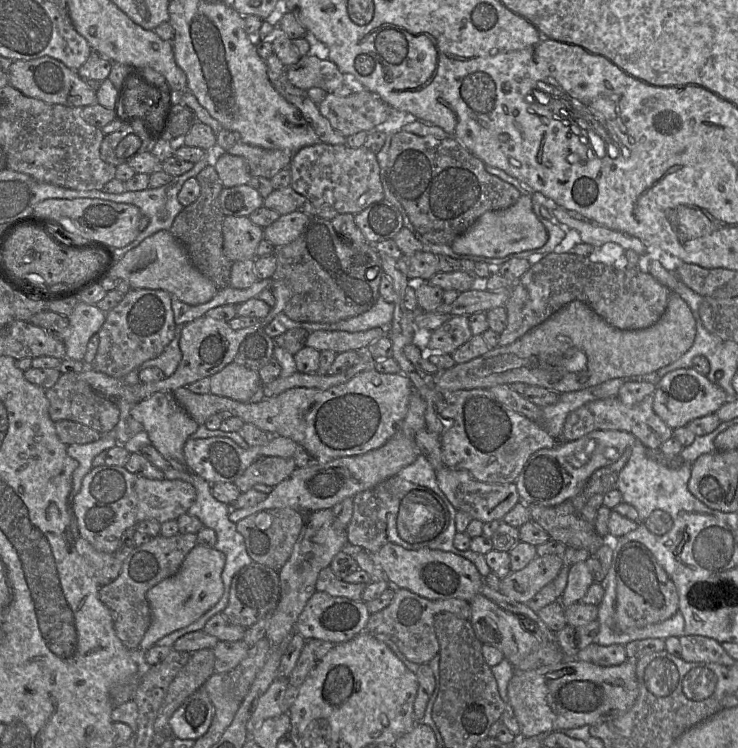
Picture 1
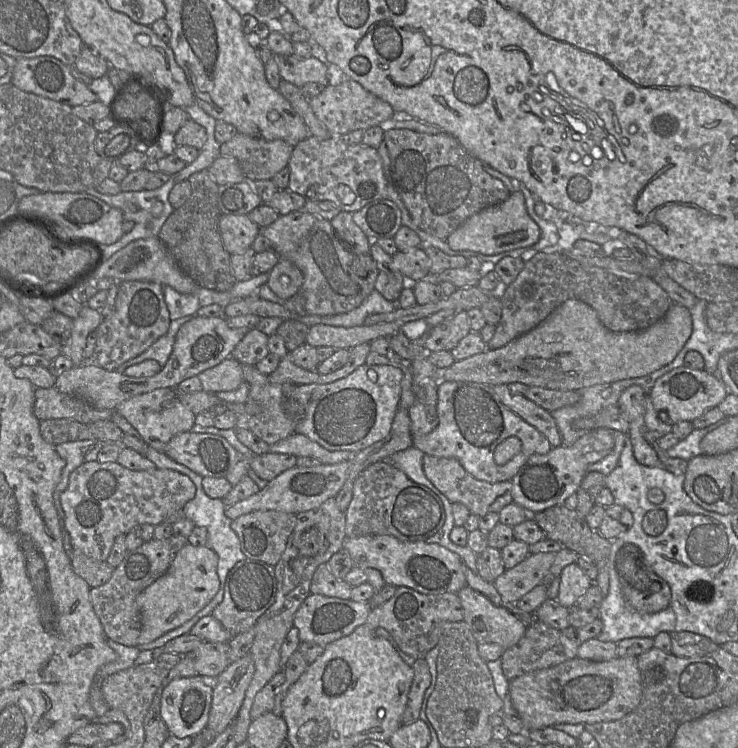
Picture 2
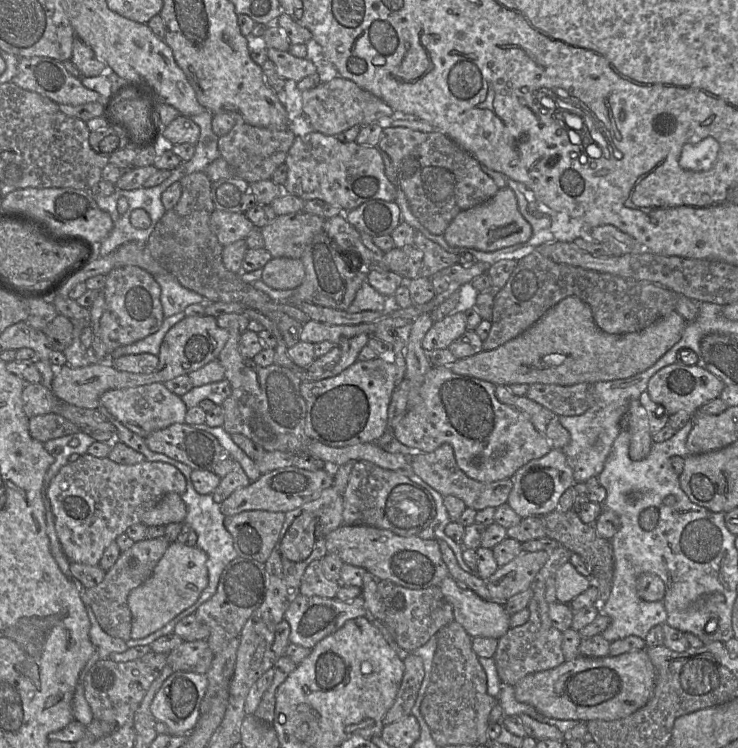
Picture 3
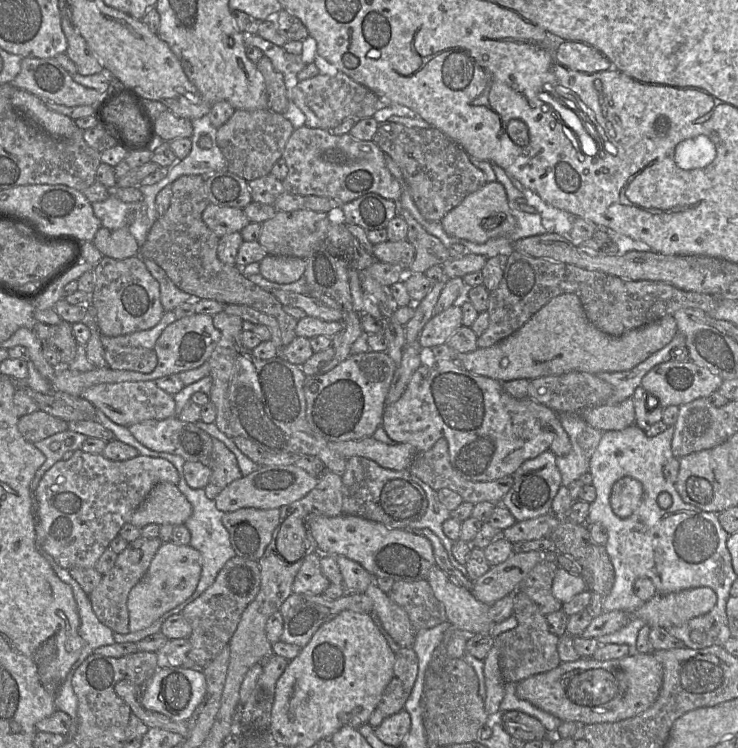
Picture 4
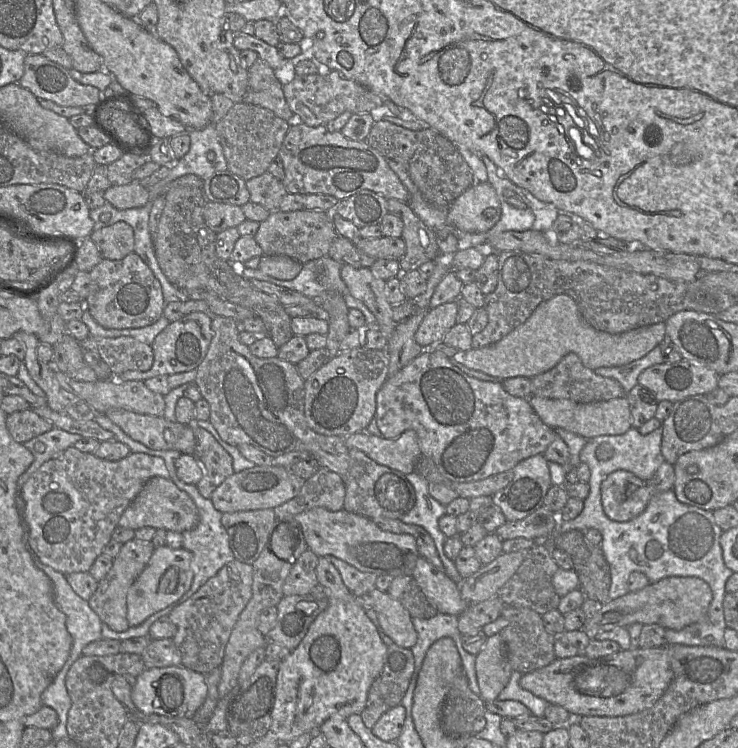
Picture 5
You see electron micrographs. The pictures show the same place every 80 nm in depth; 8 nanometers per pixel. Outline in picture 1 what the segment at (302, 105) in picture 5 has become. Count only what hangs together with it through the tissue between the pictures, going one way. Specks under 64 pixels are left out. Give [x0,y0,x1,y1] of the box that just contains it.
[318,89,392,138]

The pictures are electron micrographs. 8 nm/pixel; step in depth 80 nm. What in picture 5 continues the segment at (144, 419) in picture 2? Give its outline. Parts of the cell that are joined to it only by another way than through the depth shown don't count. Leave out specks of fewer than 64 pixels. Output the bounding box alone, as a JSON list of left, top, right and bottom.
[47,360,165,417]

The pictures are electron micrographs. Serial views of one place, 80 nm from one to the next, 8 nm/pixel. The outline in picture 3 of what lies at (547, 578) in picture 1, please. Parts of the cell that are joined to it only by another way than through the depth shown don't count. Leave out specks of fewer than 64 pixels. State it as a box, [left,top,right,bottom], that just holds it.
[486,551,549,602]

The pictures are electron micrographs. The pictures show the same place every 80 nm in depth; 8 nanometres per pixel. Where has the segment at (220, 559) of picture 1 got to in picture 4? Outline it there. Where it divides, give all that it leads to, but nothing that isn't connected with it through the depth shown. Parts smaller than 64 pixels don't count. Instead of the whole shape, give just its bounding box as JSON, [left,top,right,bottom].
[128,543,201,632]

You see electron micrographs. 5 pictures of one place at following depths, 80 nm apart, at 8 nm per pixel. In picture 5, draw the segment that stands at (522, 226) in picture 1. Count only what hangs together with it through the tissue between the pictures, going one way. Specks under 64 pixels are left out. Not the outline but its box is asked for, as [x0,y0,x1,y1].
[447,182,501,233]

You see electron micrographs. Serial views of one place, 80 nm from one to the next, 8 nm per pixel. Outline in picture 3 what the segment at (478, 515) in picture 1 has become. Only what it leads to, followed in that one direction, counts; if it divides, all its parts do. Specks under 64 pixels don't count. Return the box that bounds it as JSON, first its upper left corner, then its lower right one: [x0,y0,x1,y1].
[409,444,513,511]

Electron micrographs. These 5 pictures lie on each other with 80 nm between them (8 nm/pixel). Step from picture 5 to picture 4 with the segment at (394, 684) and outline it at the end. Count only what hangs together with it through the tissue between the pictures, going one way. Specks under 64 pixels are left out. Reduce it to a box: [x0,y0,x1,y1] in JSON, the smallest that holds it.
[368,648,418,729]

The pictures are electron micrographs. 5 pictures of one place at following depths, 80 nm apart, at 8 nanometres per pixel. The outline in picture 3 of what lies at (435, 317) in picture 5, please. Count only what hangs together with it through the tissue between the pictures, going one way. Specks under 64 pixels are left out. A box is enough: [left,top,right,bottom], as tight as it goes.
[422,312,466,352]

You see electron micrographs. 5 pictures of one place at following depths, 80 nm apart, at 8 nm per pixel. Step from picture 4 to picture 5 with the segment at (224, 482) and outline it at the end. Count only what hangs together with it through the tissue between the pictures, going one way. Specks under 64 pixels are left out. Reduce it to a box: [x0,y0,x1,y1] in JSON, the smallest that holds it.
[190,423,234,499]

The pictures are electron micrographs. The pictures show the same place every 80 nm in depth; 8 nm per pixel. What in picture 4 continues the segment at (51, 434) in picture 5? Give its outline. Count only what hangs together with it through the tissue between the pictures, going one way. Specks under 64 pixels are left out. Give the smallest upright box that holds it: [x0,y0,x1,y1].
[30,430,87,494]

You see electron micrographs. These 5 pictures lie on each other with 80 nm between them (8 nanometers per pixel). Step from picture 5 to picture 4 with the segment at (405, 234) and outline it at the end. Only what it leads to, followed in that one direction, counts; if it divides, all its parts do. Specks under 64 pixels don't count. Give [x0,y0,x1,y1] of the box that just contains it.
[399,209,449,273]

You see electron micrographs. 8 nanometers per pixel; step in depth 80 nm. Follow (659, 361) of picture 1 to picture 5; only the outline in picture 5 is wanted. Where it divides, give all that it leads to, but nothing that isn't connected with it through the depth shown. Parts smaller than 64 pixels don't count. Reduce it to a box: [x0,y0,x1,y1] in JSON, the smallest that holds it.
[460,294,666,379]

